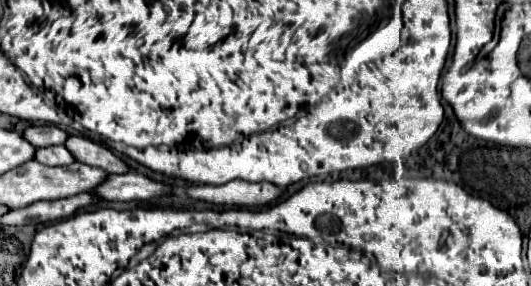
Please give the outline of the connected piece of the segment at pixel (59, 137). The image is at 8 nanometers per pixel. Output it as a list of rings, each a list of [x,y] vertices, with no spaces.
[[[35,125],[23,131],[23,135],[35,145],[35,147],[49,147],[49,145],[63,145],[69,137],[67,131],[55,127],[55,125]]]

